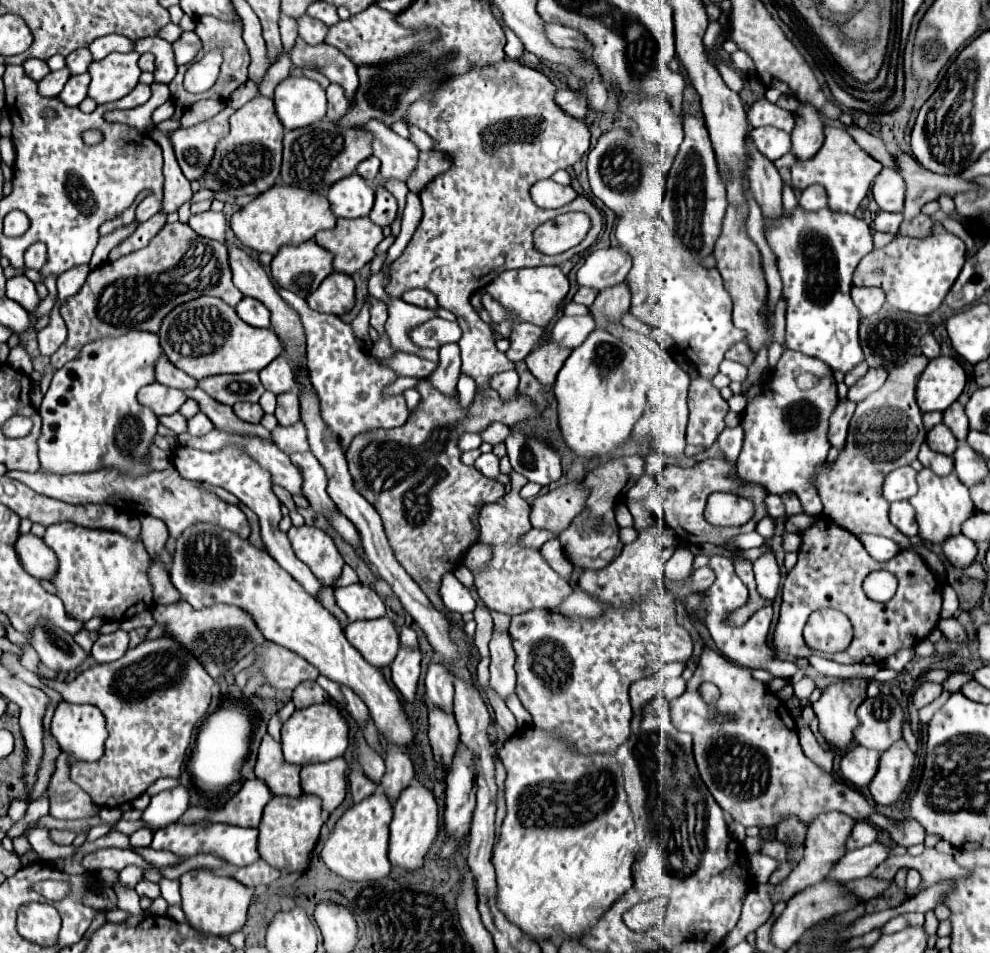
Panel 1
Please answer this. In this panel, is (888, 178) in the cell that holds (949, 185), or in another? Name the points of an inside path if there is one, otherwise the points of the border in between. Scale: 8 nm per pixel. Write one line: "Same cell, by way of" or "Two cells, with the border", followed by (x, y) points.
Two cells, with the border (895, 167), (895, 169), (897, 169), (897, 171), (900, 173), (900, 176), (902, 176), (904, 182), (906, 183), (905, 204), (903, 207), (903, 213)

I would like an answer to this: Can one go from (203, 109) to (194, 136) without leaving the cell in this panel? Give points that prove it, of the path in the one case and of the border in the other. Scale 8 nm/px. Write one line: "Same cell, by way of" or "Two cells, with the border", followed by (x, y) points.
Two cells, with the border (181, 127), (195, 126), (213, 118), (225, 108), (226, 104)

